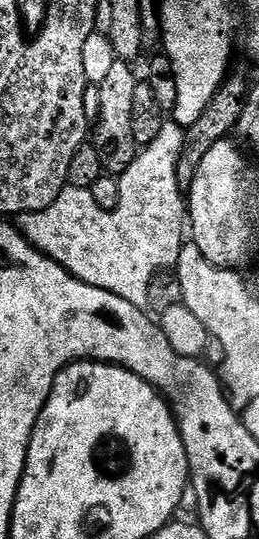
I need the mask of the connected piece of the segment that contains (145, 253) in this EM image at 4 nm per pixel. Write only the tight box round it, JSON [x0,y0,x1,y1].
[16,119,188,310]

